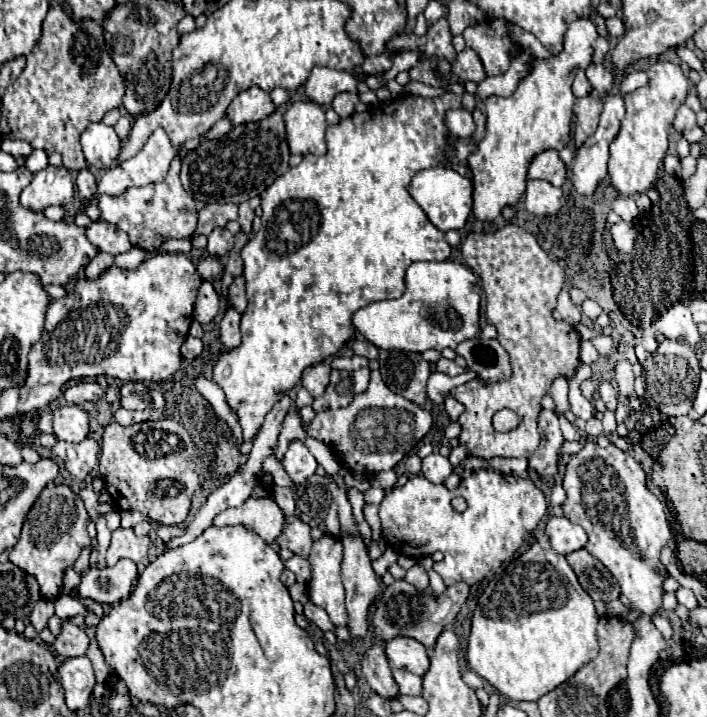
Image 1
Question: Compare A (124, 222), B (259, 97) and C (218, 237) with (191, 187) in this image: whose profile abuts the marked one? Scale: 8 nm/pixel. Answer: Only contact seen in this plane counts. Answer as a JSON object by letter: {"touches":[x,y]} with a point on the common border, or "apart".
{"A":{"touches":[181,182]},"B":{"touches":[256,121]},"C":"apart"}

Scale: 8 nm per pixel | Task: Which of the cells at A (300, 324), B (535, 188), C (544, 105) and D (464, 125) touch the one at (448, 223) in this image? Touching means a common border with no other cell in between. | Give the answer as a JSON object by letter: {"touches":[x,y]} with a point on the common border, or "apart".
{"A":{"touches":[419,204]},"B":"apart","C":{"touches":[472,198]},"D":"apart"}

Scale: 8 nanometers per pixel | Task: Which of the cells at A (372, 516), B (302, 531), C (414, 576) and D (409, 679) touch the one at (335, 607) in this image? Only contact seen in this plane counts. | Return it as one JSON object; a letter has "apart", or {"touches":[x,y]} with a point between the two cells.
{"A":"apart","B":{"touches":[310,547]},"C":"apart","D":"apart"}

